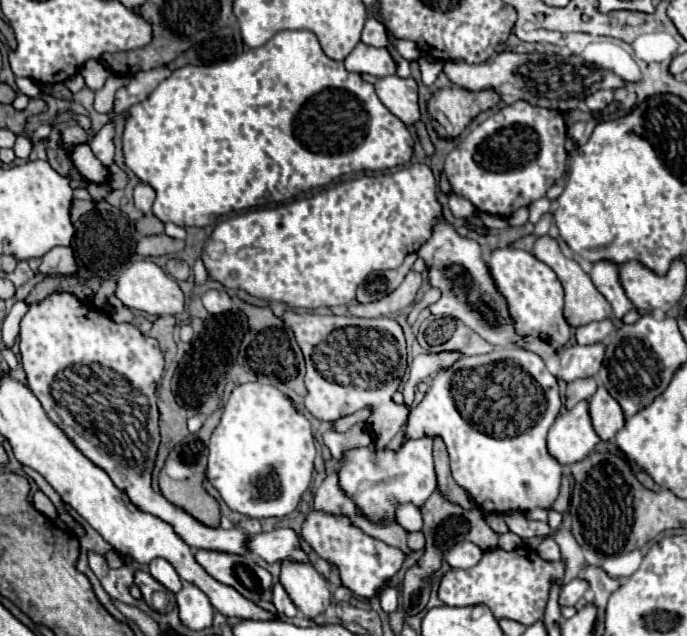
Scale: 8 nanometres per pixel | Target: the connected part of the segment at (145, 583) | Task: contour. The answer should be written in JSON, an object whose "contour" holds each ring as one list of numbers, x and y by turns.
{"contour":[[135,571,135,585,141,589,143,593,143,599,147,601,147,605,151,605,151,595,155,591,167,591,159,581,155,581,149,573,145,571]]}

